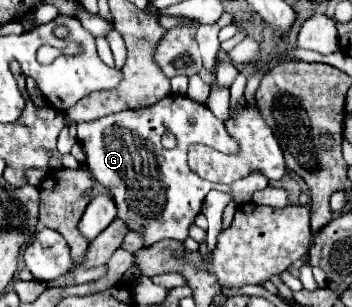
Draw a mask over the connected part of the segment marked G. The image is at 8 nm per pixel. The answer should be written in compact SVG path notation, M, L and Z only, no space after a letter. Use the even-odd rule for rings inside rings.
M168 95L154 107L146 107L136 113L114 113L98 121L76 123L78 143L86 151L86 167L92 177L108 189L112 195L118 217L130 227L144 233L144 245L152 245L162 239L184 241L188 227L194 223L202 209L202 201L210 189L230 191L236 199L252 199L252 191L268 187L268 179L260 173L252 173L232 185L218 185L198 177L186 161L188 147L194 143L206 143L216 151L236 155L238 143L224 129L220 121L204 103L192 101L186 95ZM170 129L178 143L174 149L164 149L160 137Z

